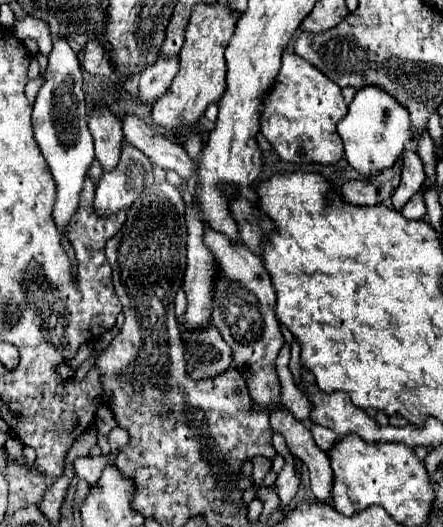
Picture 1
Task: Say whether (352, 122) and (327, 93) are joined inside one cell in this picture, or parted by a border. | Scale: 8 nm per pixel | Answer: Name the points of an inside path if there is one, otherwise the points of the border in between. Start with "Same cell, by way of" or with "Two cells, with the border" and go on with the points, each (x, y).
Two cells, with the border (344, 158), (343, 140), (340, 134), (338, 134), (337, 125), (348, 113), (348, 105)

